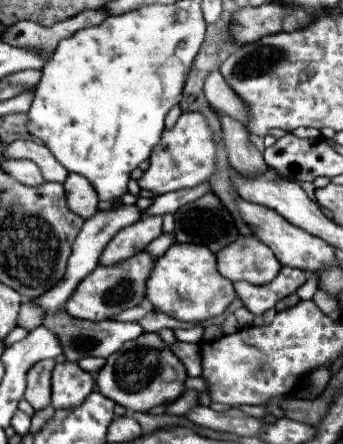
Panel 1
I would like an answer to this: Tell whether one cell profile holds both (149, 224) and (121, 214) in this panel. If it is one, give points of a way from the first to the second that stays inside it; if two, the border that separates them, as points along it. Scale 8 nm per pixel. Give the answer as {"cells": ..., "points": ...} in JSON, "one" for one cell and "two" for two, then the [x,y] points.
{"cells":"two","points":[[99,264],[100,257],[106,245],[112,240],[112,237],[120,229],[139,221],[142,214]]}

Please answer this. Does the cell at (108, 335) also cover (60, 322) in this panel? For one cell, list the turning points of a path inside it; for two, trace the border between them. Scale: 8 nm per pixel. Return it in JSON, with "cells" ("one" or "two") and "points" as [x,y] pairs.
{"cells":"one","points":[[83,329]]}

